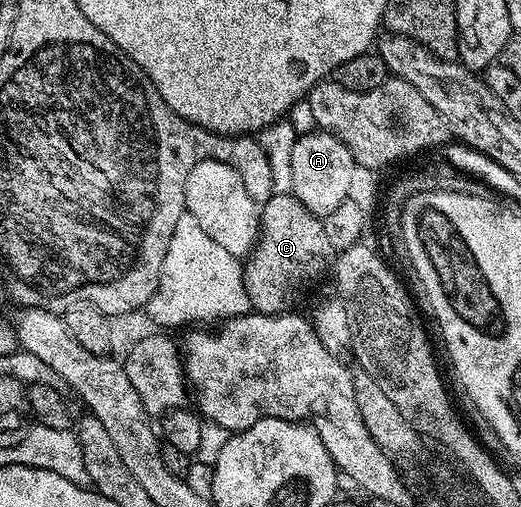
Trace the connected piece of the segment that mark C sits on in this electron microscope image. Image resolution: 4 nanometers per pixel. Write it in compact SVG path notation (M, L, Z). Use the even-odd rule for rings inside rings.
M291 193L274 194L261 205L259 238L243 263L245 292L251 309L260 314L291 311L302 288L333 269L337 250L319 215L308 212Z

